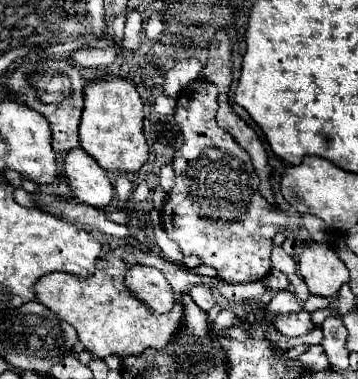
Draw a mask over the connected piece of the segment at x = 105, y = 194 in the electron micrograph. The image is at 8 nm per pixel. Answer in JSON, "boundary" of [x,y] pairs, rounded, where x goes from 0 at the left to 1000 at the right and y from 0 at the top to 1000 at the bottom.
{"boundary":[[[209,391],[182,417],[182,464],[204,517],[232,538],[293,549],[316,528],[316,485],[299,454],[226,391]]]}

